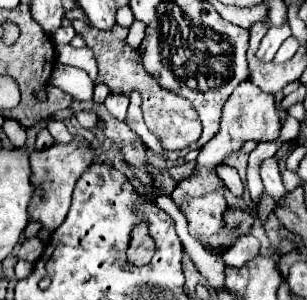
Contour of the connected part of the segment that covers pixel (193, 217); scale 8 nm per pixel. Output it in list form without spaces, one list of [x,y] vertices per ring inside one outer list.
[[[249,80],[241,82],[235,88],[233,96],[229,96],[229,100],[225,102],[225,108],[221,110],[221,122],[219,122],[217,136],[213,136],[213,140],[209,140],[207,144],[201,146],[199,156],[195,160],[193,174],[179,180],[173,194],[171,194],[177,208],[187,218],[189,234],[193,238],[197,238],[201,244],[205,244],[205,236],[217,234],[217,232],[221,232],[221,228],[225,228],[223,214],[227,212],[229,206],[225,200],[225,188],[223,188],[225,184],[221,184],[221,178],[217,176],[217,166],[223,164],[233,152],[237,152],[243,146],[243,142],[247,142],[247,140],[255,140],[255,142],[275,140],[279,136],[279,130],[281,130],[281,124],[279,124],[275,96],[265,94],[261,88],[253,86]]]

